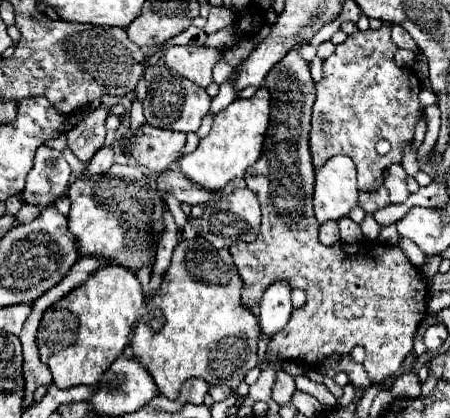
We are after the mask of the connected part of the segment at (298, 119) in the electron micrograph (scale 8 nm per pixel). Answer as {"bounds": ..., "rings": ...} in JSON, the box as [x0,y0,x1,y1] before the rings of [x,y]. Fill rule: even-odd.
{"bounds":[229,46,427,384],"rings":[[[293,46],[291,52],[287,52],[285,58],[281,58],[267,74],[265,78],[265,88],[269,90],[271,94],[271,120],[269,120],[269,128],[267,128],[267,134],[265,134],[265,144],[263,144],[263,152],[259,156],[259,160],[247,168],[245,172],[245,184],[251,192],[257,194],[259,202],[261,202],[261,212],[263,212],[263,224],[261,224],[261,232],[259,236],[255,238],[255,242],[251,244],[243,244],[243,246],[238,246],[233,244],[230,246],[229,251],[233,260],[235,260],[235,266],[239,270],[239,276],[243,280],[243,290],[241,290],[241,302],[245,308],[249,310],[257,310],[259,306],[259,300],[265,292],[265,288],[269,284],[273,284],[275,280],[285,280],[291,288],[301,288],[305,290],[307,294],[307,304],[299,310],[293,310],[291,312],[291,320],[287,324],[287,328],[283,328],[283,332],[279,332],[279,336],[275,336],[275,340],[271,340],[269,344],[269,352],[267,352],[267,360],[273,360],[273,358],[293,358],[295,362],[301,362],[303,366],[307,368],[321,368],[323,362],[329,358],[329,356],[347,356],[355,346],[363,346],[365,348],[365,372],[369,376],[371,382],[377,382],[381,384],[385,378],[389,378],[401,364],[401,360],[411,352],[413,348],[413,328],[417,328],[419,324],[419,316],[425,318],[425,314],[421,314],[421,310],[427,310],[425,306],[425,290],[427,290],[427,280],[415,270],[415,266],[407,260],[407,256],[403,254],[403,250],[399,246],[391,246],[391,244],[383,244],[383,242],[369,242],[369,240],[363,240],[363,242],[357,242],[357,244],[345,244],[345,242],[337,242],[333,246],[325,246],[319,242],[317,238],[317,230],[319,230],[319,222],[315,220],[315,214],[313,214],[313,188],[315,188],[315,170],[313,170],[313,164],[311,164],[311,154],[309,154],[309,130],[311,130],[311,106],[313,106],[313,100],[315,100],[315,82],[311,78],[311,72],[309,72],[309,64],[301,58],[299,54],[299,48],[301,46]]]}

